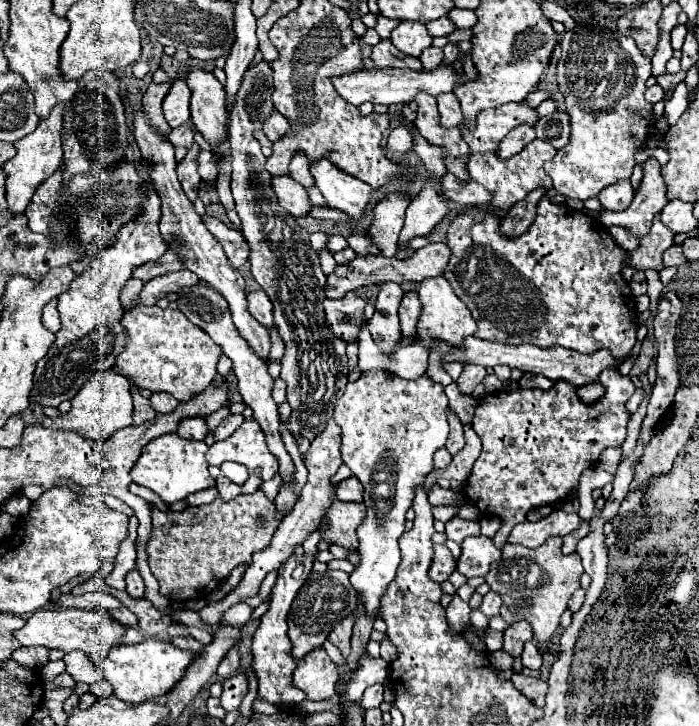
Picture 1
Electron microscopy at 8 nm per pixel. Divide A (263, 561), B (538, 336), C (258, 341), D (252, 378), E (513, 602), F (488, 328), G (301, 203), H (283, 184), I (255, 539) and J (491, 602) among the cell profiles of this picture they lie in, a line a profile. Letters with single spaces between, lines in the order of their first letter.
A
B F
C
D
E
G H
I
J

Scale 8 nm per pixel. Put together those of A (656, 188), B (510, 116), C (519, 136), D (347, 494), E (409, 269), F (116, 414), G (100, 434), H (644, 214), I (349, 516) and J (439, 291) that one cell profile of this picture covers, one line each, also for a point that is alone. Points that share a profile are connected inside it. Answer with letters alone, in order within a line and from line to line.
A H
B
C
D
E
F G
I
J

